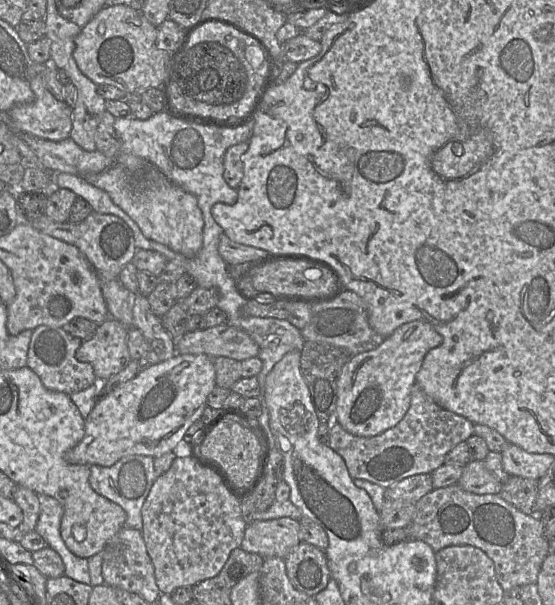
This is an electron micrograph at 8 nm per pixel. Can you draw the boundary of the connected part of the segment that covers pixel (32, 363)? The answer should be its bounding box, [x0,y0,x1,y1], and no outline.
[27,326,97,395]

